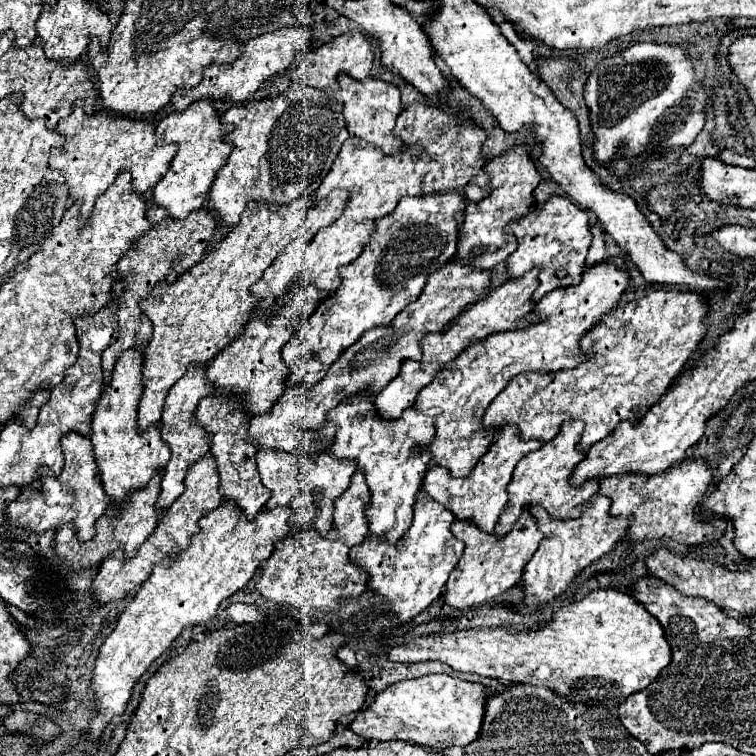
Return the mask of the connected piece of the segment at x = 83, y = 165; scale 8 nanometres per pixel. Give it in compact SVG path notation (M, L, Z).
M80 99L74 105L74 113L58 123L58 131L64 135L64 143L50 153L50 167L62 171L66 177L70 201L82 201L82 221L88 221L96 197L114 183L120 171L130 171L136 193L146 193L166 175L170 159L174 159L178 149L176 143L158 145L154 127L144 119L108 113L86 115L84 101Z

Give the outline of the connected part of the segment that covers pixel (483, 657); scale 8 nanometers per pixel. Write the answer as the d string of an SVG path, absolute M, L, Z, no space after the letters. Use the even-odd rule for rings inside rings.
M594 589L582 601L558 609L550 617L550 621L538 625L538 629L514 629L506 625L488 629L464 629L450 635L418 637L406 643L406 647L386 645L384 653L390 661L398 663L420 663L436 659L454 667L454 671L476 673L508 683L522 681L530 685L544 685L570 701L584 701L586 695L594 695L604 707L616 709L616 705L620 705L620 701L624 701L628 695L648 687L670 663L670 645L666 645L664 639L666 637L662 633L662 627L658 625L658 619L652 617L642 605L638 605L638 601L632 601L632 595L618 589Z

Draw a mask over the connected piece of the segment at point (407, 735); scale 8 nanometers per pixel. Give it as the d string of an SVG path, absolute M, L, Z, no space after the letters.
M424 675L418 679L398 681L384 691L376 693L374 701L364 709L358 711L352 723L348 725L356 735L374 741L408 741L422 747L430 747L434 751L444 751L448 747L466 747L474 737L478 737L478 729L482 729L482 709L486 701L484 685L468 683L458 677L450 675Z

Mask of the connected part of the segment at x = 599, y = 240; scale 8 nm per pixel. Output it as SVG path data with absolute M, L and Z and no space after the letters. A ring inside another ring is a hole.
M596 225L590 227L592 231L592 247L590 247L590 253L588 253L588 259L586 259L586 265L594 265L596 261L604 261L606 259L606 243L604 243L604 231Z

